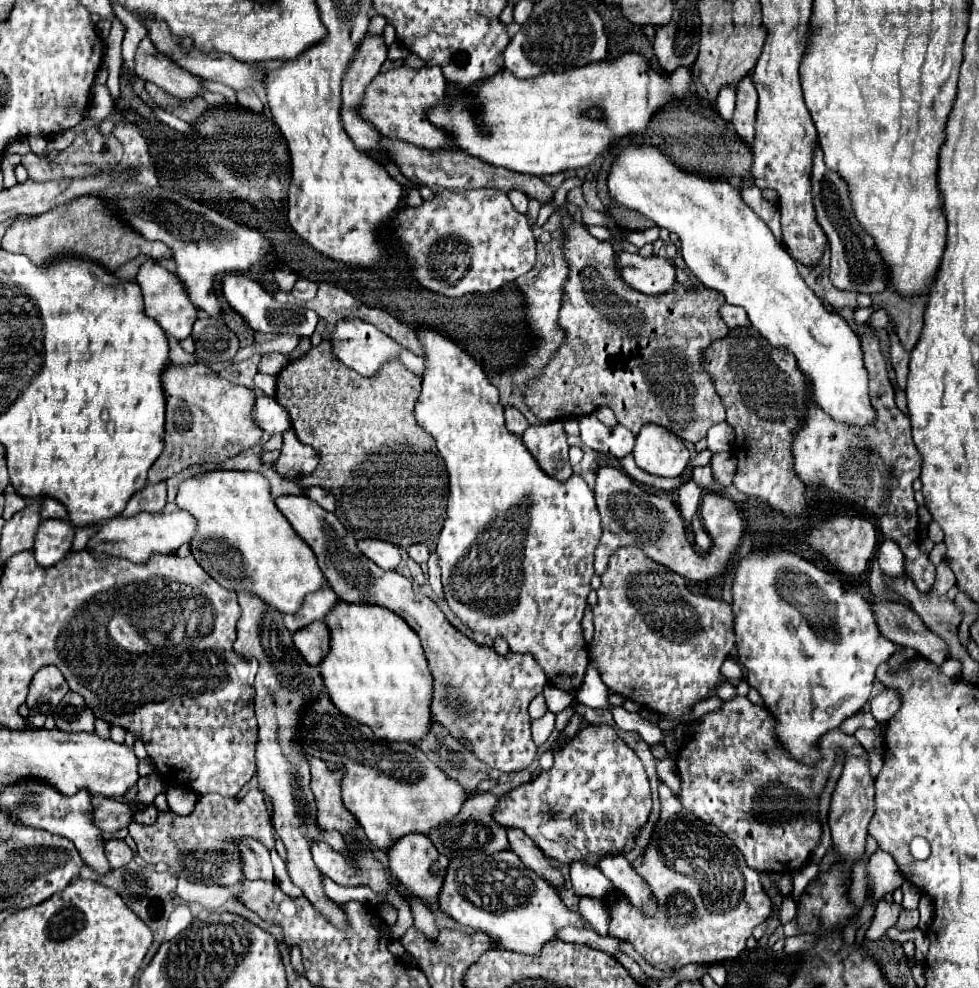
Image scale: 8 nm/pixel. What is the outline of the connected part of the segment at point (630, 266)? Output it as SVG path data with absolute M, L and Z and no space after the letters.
M620 251L616 255L616 269L632 289L648 295L666 293L676 283L672 263L658 255L644 259L638 253Z

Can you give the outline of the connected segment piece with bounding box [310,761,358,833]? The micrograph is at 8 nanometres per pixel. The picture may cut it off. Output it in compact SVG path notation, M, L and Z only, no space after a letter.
M310 761L310 775L318 825L324 831L336 829L340 833L356 833L358 823L354 815L344 809L340 799L340 773L330 773L324 761Z

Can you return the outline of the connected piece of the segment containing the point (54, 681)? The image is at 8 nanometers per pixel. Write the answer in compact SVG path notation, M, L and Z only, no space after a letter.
M48 665L40 669L34 675L30 683L30 693L26 697L26 705L30 707L28 723L32 727L44 727L44 721L52 715L52 711L68 691L68 683L58 667Z

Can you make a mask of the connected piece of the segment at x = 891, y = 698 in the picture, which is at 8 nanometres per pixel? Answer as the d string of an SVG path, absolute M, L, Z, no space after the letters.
M884 689L880 695L876 695L872 701L870 701L870 711L874 715L874 719L878 723L886 723L894 713L896 709L900 707L900 697L894 689Z

